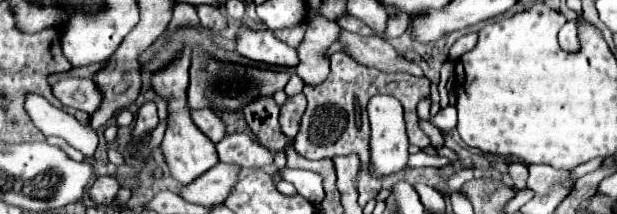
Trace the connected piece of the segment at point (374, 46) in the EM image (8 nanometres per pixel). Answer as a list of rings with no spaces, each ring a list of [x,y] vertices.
[[[343,31],[339,41],[345,43],[351,57],[363,61],[363,65],[371,65],[387,73],[407,72],[417,77],[423,76],[419,65],[399,55],[391,45],[385,45],[381,37],[361,37]]]

